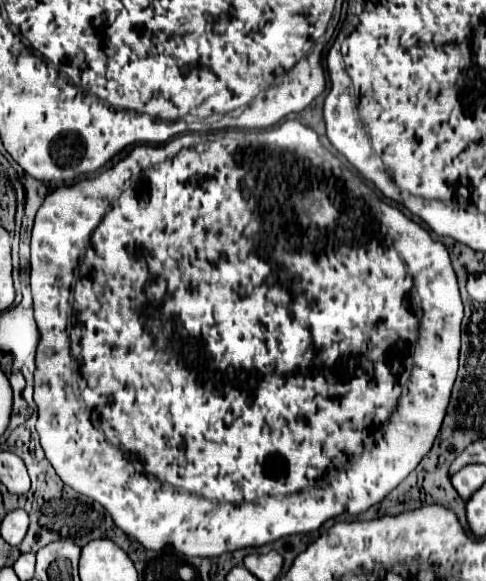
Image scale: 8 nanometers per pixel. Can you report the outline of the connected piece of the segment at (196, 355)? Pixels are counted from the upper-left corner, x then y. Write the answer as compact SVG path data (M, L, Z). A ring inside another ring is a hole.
M283 117L279 123L275 123L273 127L267 127L267 129L231 131L231 137L217 137L217 139L195 139L193 137L193 143L185 141L185 139L189 139L189 135L187 135L187 137L179 137L175 141L159 144L157 147L155 145L143 145L143 147L137 145L125 157L121 157L121 161L117 165L113 165L109 171L99 173L89 179L83 179L73 185L63 185L59 189L55 189L53 193L49 193L35 217L33 235L31 235L31 289L33 289L33 303L35 303L35 321L37 321L41 339L39 339L39 347L37 347L33 398L37 403L37 409L39 409L37 433L41 437L41 447L45 451L49 463L53 465L53 469L57 471L57 475L61 477L61 481L65 485L69 485L77 493L101 503L123 533L137 539L145 549L151 549L151 551L159 551L165 545L173 545L174 551L184 557L213 558L221 553L243 549L243 547L261 547L261 545L277 541L285 535L317 531L327 519L339 517L343 513L359 515L359 513L367 511L369 507L379 503L383 497L387 497L429 453L429 449L441 429L445 409L449 405L451 389L453 389L453 383L457 377L464 308L461 303L461 295L459 295L457 275L451 267L449 253L447 253L445 245L433 241L431 235L421 225L417 225L415 221L405 217L397 207L381 205L381 199L377 197L377 193L373 193L373 189L353 169L349 169L335 155L331 155L319 143L319 137L311 127L305 127L297 119L285 121L285 117ZM411 281L415 281L415 293L419 297L419 345L415 345L415 315L411 313Z

